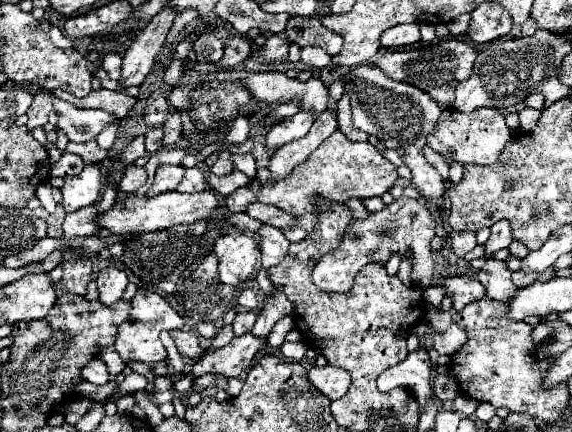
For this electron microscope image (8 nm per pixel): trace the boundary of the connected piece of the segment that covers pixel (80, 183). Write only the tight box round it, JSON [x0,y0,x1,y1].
[62,165,102,213]

